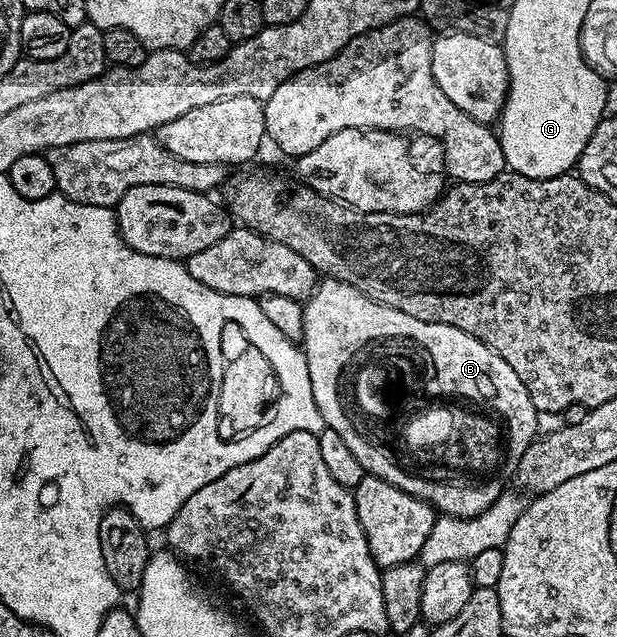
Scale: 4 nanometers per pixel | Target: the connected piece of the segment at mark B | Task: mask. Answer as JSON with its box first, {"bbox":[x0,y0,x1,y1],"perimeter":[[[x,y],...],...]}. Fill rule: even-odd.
{"bbox":[301,277,537,517],"perimeter":[[[324,277],[316,285],[315,293],[306,299],[301,349],[307,357],[313,400],[321,412],[324,427],[345,440],[353,456],[361,460],[366,473],[375,474],[428,502],[440,515],[476,517],[498,500],[504,490],[499,487],[499,482],[471,486],[471,482],[463,482],[459,474],[451,474],[451,470],[443,470],[443,466],[427,466],[431,446],[439,442],[439,438],[431,438],[428,431],[431,414],[435,414],[432,400],[455,398],[459,394],[468,394],[469,398],[491,398],[491,406],[499,406],[503,414],[511,414],[507,422],[511,422],[511,466],[514,469],[521,456],[525,456],[525,448],[529,448],[537,437],[536,408],[533,400],[529,400],[529,391],[525,384],[521,384],[517,372],[513,372],[497,352],[469,336],[469,332],[461,332],[461,328],[405,316],[405,312],[389,308],[335,278]]]}

